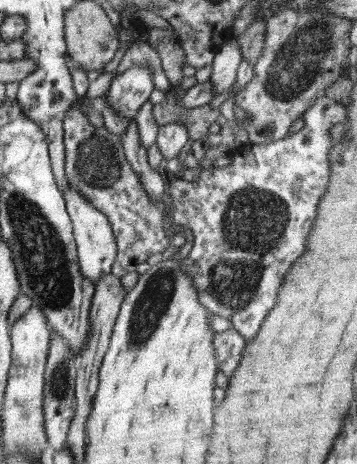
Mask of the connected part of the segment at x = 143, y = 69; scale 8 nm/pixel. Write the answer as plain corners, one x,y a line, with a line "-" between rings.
145,64
134,65
112,80
107,105
125,119
136,119
154,88
153,71

